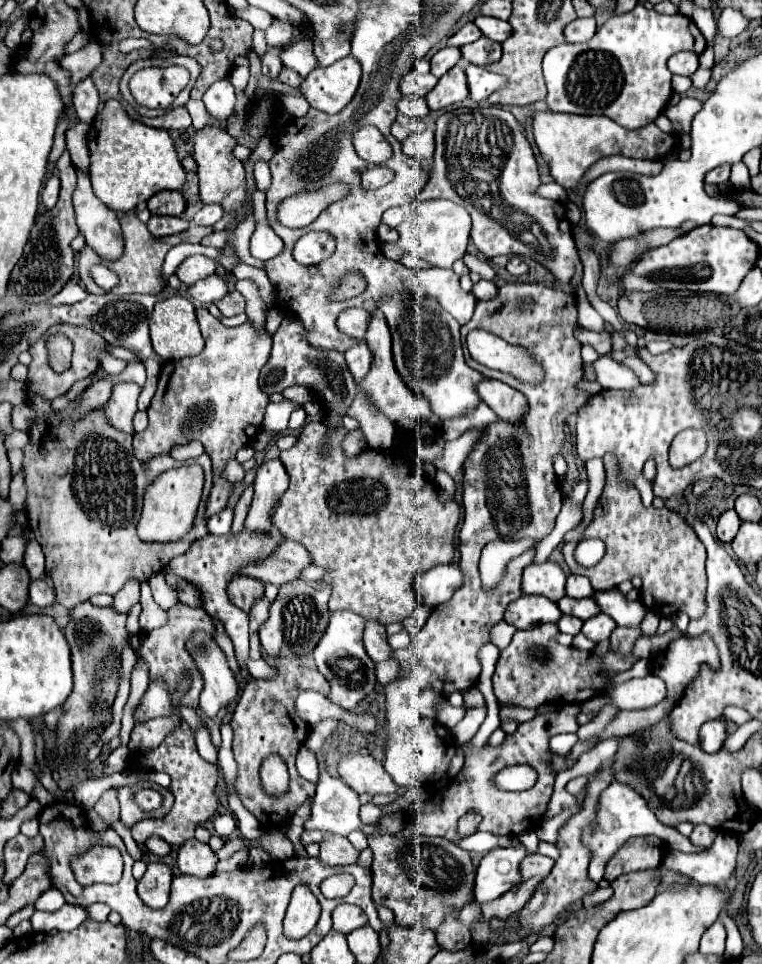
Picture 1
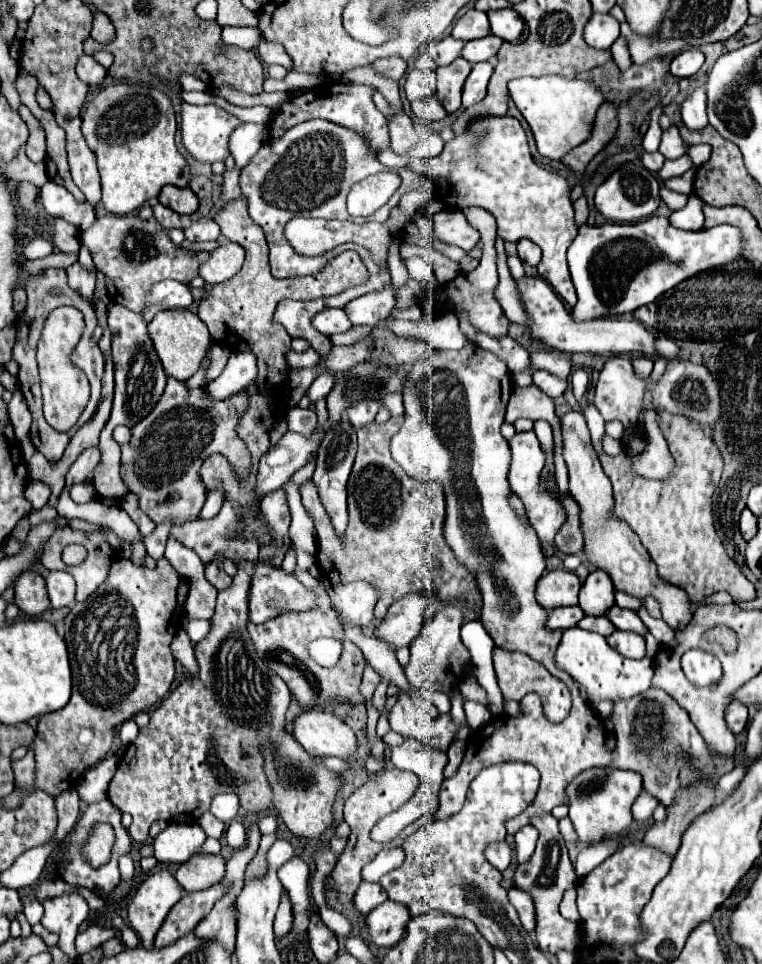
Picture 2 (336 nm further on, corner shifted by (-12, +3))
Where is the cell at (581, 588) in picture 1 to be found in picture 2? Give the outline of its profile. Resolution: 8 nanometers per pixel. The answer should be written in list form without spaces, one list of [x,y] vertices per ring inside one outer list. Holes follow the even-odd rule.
[[[604,570],[590,572],[582,584],[578,606],[588,616],[602,616],[610,606],[614,606],[614,584]]]

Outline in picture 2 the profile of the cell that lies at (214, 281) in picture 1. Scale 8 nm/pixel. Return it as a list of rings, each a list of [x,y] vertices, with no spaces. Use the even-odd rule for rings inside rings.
[[[162,280],[156,286],[152,286],[148,294],[148,304],[144,306],[144,318],[152,320],[158,310],[170,310],[170,308],[188,308],[194,302],[190,286],[174,280]]]

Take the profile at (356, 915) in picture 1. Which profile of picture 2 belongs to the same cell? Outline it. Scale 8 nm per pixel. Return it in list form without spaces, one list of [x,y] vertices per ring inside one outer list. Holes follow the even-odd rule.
[[[362,882],[354,894],[354,908],[362,914],[368,916],[376,906],[384,904],[388,900],[386,892],[382,890],[380,884],[370,884],[370,882]]]

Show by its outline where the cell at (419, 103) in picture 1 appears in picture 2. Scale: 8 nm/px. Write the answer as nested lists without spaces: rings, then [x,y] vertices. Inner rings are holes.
[[[428,96],[428,98],[422,98],[422,100],[416,100],[412,104],[412,112],[426,120],[426,122],[436,122],[436,120],[442,120],[446,116],[446,110],[442,108],[442,104],[436,100],[436,96]]]

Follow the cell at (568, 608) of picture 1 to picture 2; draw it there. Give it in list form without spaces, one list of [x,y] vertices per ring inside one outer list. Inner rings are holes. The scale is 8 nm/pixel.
[[[612,606],[610,610],[606,610],[604,614],[618,630],[630,630],[630,632],[636,632],[636,634],[646,634],[646,626],[642,624],[642,620],[638,618],[638,614],[634,610],[624,610],[620,606]]]

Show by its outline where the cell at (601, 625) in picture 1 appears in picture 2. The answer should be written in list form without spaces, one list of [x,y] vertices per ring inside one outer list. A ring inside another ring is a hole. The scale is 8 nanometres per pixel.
[[[616,630],[606,640],[612,648],[616,648],[626,658],[644,658],[644,654],[646,654],[646,644],[644,644],[644,638],[640,634]]]

